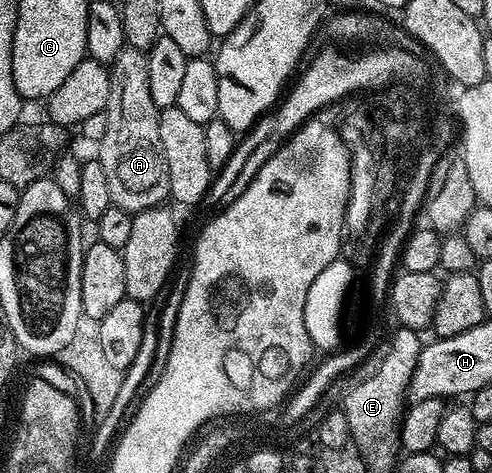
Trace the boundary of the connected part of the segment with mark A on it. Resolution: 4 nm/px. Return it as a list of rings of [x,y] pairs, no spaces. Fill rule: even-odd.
[[[126,46],[109,65],[111,93],[104,110],[107,128],[103,139],[97,143],[97,158],[106,174],[113,206],[132,215],[162,206],[168,200],[170,189],[159,136],[160,108],[151,99],[146,57],[146,52]]]

